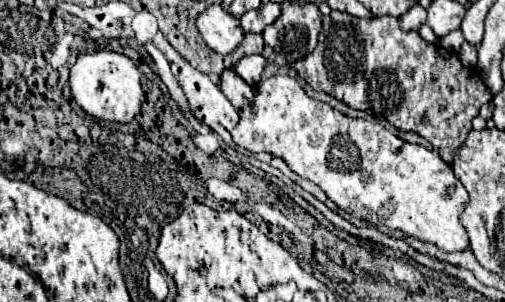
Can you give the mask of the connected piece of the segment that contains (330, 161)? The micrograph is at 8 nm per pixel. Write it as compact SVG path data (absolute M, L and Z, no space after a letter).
M274 75L266 81L260 81L254 87L254 93L256 95L250 103L250 109L240 111L240 123L232 131L236 145L252 153L266 151L284 159L294 173L316 183L340 209L352 217L364 219L366 223L400 229L404 235L434 243L448 253L466 251L470 247L468 233L458 221L460 213L468 205L468 191L454 175L452 167L440 159L438 151L406 143L378 121L350 119L334 111L330 105L308 97L298 81L288 75Z

